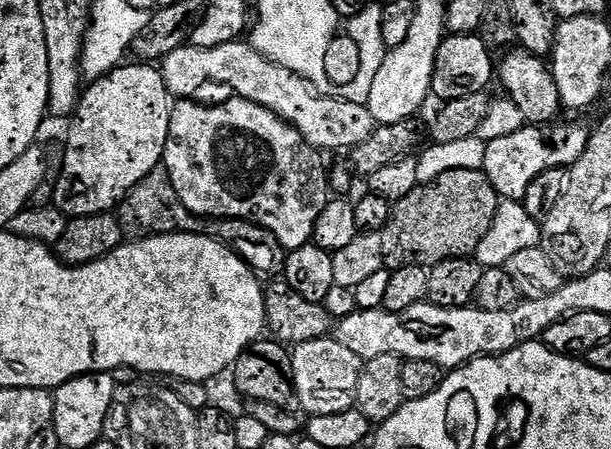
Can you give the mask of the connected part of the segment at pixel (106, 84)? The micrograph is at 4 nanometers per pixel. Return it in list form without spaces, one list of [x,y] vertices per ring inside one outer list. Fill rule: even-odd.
[[[120,64],[115,69],[109,71],[104,78],[94,79],[88,85],[91,87],[88,90],[86,87],[82,91],[79,105],[75,107],[75,113],[70,115],[69,123],[71,122],[71,127],[67,130],[67,151],[63,154],[63,171],[60,172],[59,179],[55,182],[55,199],[53,199],[55,209],[67,215],[68,219],[93,216],[94,214],[106,214],[114,211],[119,203],[126,199],[127,193],[137,184],[141,184],[141,180],[145,180],[145,176],[149,176],[149,172],[160,169],[163,153],[165,152],[165,144],[169,140],[169,120],[171,119],[173,96],[165,84],[162,69],[156,68],[151,64],[127,65]]]

